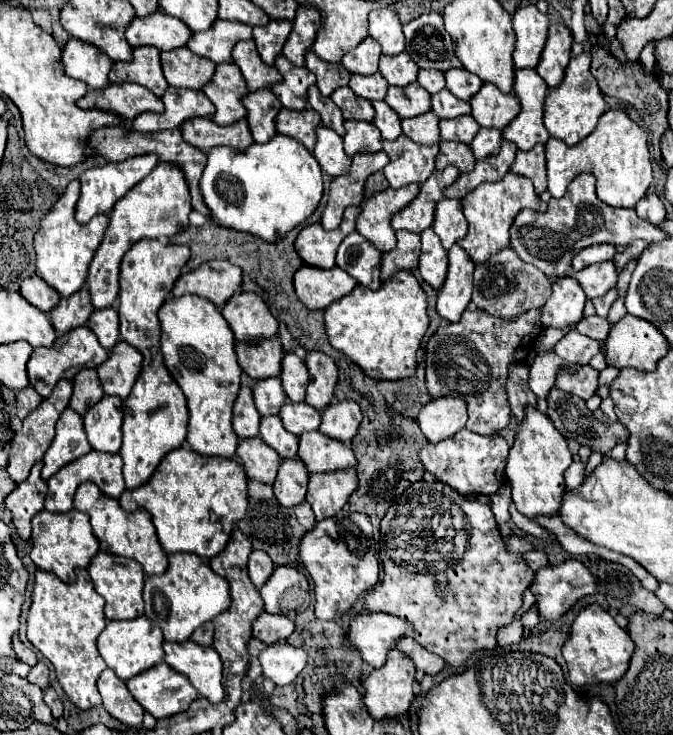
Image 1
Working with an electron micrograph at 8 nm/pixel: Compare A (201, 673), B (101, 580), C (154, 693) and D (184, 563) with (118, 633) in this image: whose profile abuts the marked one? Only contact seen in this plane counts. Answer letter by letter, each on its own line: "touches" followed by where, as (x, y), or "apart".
A: touches (163, 651)
B: touches (125, 619)
C: touches (146, 670)
D: touches (156, 625)

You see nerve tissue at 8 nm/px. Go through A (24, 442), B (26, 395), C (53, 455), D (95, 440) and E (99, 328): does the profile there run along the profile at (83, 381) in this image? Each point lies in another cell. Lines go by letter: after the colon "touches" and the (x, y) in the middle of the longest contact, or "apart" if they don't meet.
A: touches (71, 393)
B: apart
C: touches (75, 411)
D: touches (94, 404)
E: apart

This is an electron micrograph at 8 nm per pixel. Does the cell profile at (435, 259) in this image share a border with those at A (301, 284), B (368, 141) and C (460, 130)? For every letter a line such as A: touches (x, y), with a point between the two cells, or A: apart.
A: apart
B: apart
C: apart

